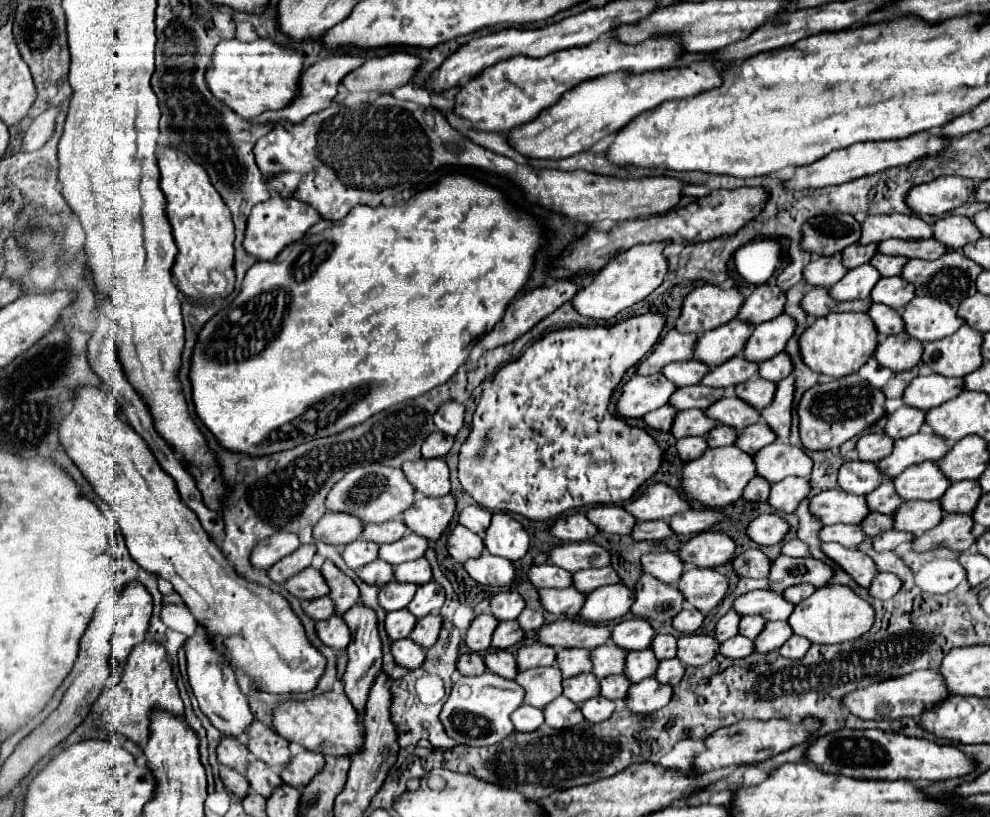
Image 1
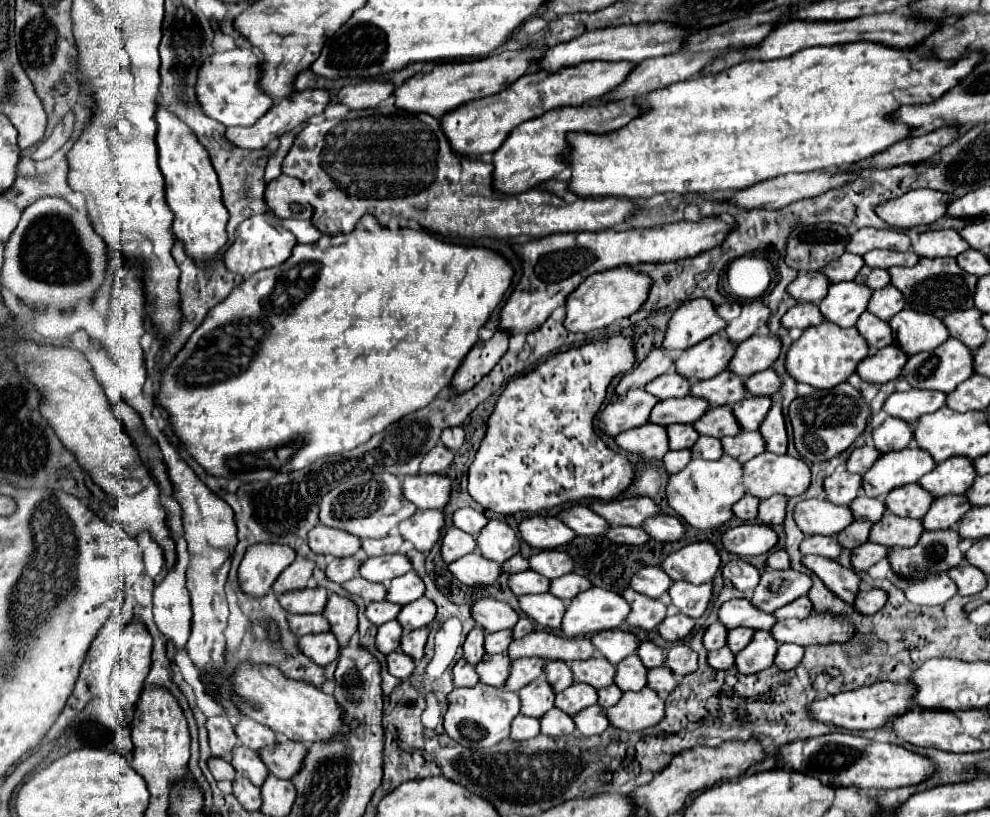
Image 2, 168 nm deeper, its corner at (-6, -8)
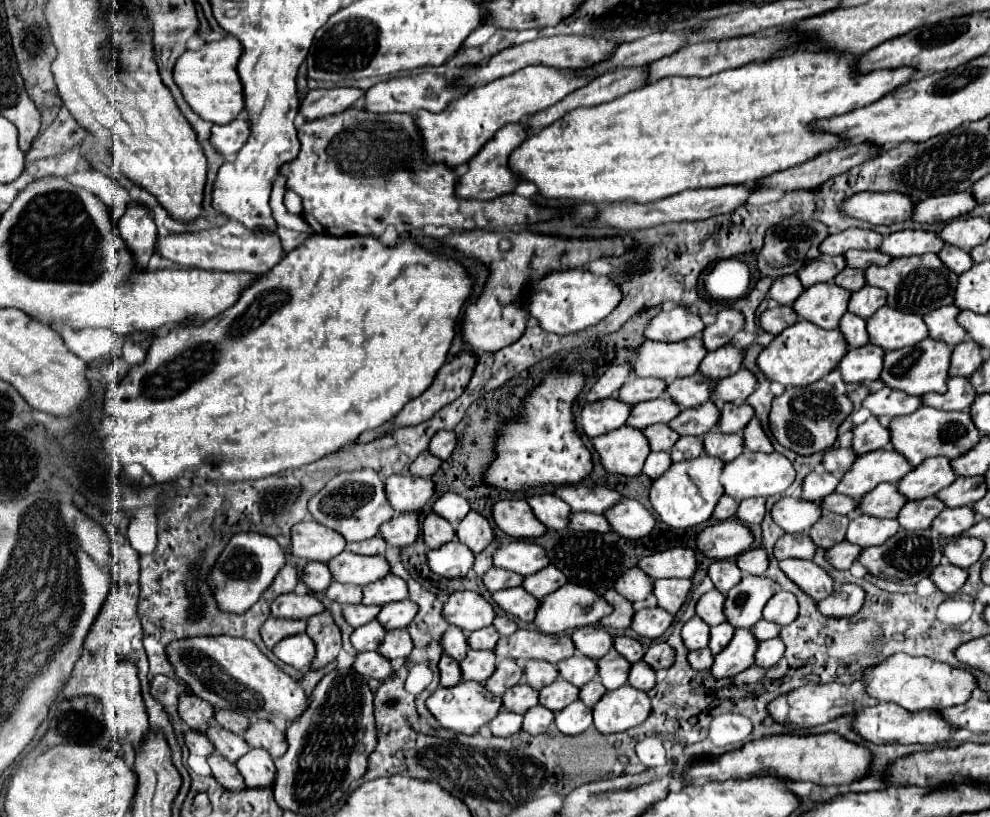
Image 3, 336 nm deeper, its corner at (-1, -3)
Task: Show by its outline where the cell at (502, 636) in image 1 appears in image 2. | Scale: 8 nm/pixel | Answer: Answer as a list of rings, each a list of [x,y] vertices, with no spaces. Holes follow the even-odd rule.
[[[499,630],[485,638],[485,650],[489,654],[505,654],[513,642],[513,630]]]

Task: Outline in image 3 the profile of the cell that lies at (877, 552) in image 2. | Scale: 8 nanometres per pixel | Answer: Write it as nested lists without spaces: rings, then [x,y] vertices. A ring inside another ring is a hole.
[[[842,541],[842,543],[836,543],[834,547],[830,547],[824,557],[834,569],[850,569],[852,561],[858,555],[860,555],[860,547],[848,543],[848,541]]]

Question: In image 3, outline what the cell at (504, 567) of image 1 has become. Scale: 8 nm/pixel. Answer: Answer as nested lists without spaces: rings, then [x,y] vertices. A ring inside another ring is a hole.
[[[458,541],[444,543],[440,549],[426,553],[428,567],[442,577],[464,577],[474,563],[474,553]]]

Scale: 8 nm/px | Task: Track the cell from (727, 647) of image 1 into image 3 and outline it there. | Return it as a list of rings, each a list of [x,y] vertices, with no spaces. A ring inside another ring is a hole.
[[[698,649],[698,651],[690,651],[688,653],[688,663],[692,669],[696,671],[708,671],[712,667],[712,653],[708,649]]]

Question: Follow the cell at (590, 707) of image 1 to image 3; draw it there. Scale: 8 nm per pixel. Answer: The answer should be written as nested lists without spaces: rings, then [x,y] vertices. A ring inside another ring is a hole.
[[[574,701],[572,705],[556,713],[554,725],[564,735],[580,735],[592,725],[592,709],[584,707],[584,703],[580,701]]]

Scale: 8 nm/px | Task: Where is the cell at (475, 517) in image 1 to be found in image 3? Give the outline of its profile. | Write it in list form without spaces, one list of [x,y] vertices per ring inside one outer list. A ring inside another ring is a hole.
[[[444,493],[434,505],[432,509],[444,517],[448,523],[452,523],[456,527],[456,523],[460,523],[460,519],[464,519],[464,515],[470,511],[470,505],[464,497],[456,495],[456,493]]]

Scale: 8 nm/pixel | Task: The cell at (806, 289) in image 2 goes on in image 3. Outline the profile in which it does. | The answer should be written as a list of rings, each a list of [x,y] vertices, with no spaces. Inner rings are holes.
[[[786,275],[780,279],[774,279],[770,291],[768,291],[768,301],[774,301],[778,305],[792,305],[800,295],[804,287],[800,287],[796,275]]]

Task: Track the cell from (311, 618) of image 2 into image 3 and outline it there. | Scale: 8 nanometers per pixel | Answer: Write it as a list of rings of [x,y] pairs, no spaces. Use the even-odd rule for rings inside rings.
[[[268,617],[264,621],[264,625],[260,627],[260,635],[262,635],[262,641],[266,643],[268,649],[272,649],[278,641],[290,637],[290,635],[296,635],[296,633],[304,633],[306,631],[306,623],[296,623],[296,621],[284,621],[284,619],[272,619]]]

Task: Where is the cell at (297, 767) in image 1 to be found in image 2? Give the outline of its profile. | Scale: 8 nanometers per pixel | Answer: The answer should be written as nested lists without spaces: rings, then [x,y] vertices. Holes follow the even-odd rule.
[[[281,742],[273,752],[261,752],[269,772],[281,780],[291,780],[301,768],[309,746],[297,742]]]

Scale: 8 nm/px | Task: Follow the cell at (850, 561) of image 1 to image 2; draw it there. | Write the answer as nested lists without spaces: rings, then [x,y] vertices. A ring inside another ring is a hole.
[[[809,554],[803,558],[803,564],[815,572],[829,590],[837,592],[837,596],[845,602],[853,602],[859,594],[859,586],[861,586],[861,578],[853,568],[845,568],[841,566],[837,560],[825,558],[825,556],[815,556]]]

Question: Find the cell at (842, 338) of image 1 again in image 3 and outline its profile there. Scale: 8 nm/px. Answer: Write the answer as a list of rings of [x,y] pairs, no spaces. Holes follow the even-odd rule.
[[[798,321],[792,327],[784,329],[780,335],[776,335],[770,341],[770,345],[762,349],[756,363],[766,379],[778,381],[784,387],[794,387],[794,385],[800,387],[800,385],[810,385],[822,379],[824,375],[828,375],[836,367],[836,363],[840,363],[844,353],[846,353],[846,343],[844,339],[840,339],[840,331],[836,329],[824,331],[814,323]]]

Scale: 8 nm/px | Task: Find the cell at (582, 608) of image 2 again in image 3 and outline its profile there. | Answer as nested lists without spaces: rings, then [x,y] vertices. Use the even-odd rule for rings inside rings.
[[[566,583],[560,589],[556,589],[554,593],[550,593],[550,595],[540,599],[540,605],[538,605],[536,617],[534,617],[534,625],[542,633],[556,635],[556,633],[564,633],[568,629],[596,625],[604,615],[608,615],[608,603],[604,603],[604,599],[600,595],[596,595],[588,587]]]

